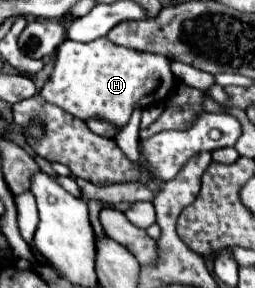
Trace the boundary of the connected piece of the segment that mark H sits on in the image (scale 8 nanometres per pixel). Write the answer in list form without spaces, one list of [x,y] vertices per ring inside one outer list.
[[[107,37],[91,43],[67,39],[57,47],[57,63],[51,77],[43,85],[41,95],[81,121],[101,119],[115,127],[125,127],[135,107],[147,107],[169,97],[175,83],[169,63],[171,61],[163,55],[119,47]]]

